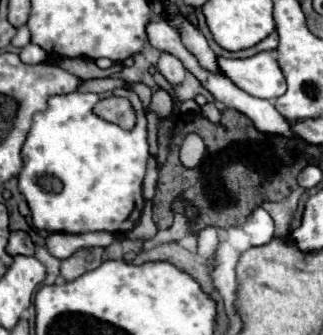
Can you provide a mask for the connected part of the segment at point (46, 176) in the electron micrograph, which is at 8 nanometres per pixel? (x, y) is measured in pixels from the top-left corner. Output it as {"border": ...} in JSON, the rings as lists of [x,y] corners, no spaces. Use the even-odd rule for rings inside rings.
{"border":[[[113,90],[111,94],[73,92],[71,96],[53,96],[49,100],[49,108],[45,112],[35,114],[21,156],[23,156],[23,168],[19,172],[19,190],[31,208],[35,228],[65,232],[65,234],[83,234],[93,230],[119,234],[119,232],[129,232],[137,224],[143,210],[141,184],[149,160],[149,142],[147,142],[145,108],[133,90]],[[109,96],[123,96],[129,98],[131,104],[135,104],[137,122],[133,130],[123,130],[121,126],[105,122],[93,114],[91,108],[101,98],[109,98]]]}

